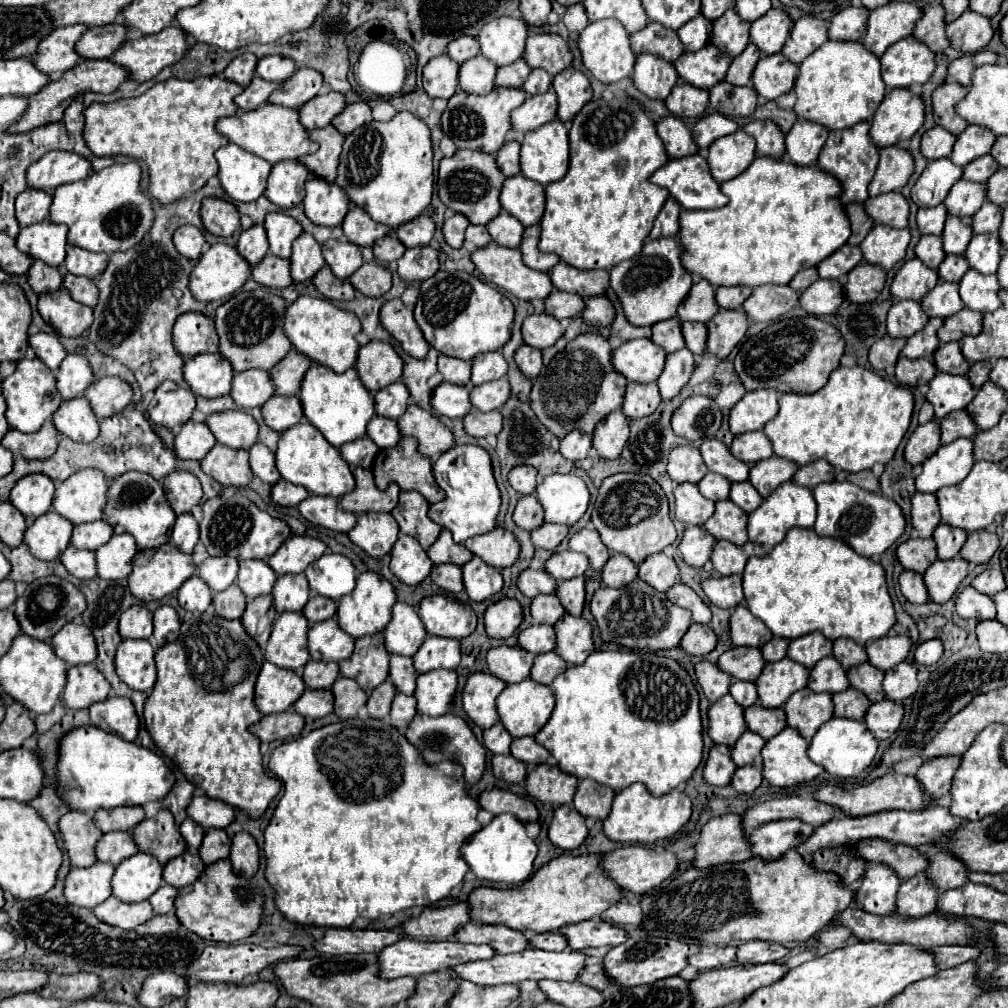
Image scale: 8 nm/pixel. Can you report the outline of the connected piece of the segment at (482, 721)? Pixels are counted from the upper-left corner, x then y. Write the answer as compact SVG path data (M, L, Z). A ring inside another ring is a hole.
M476 672L468 678L462 692L462 702L470 720L474 720L480 728L490 728L500 720L496 698L504 686L506 684L490 672Z

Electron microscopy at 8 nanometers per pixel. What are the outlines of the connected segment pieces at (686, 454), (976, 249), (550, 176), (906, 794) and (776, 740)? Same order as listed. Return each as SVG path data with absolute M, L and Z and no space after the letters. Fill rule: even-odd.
M692 444L676 446L668 458L668 474L674 482L700 482L706 476L708 468L700 456L700 450Z
M976 234L966 250L970 268L982 274L996 274L1000 256L1002 256L1002 248L1000 248L1000 240L996 240L996 234Z
M556 118L536 132L526 132L522 142L522 174L540 184L558 182L568 172L570 146L568 130Z
M888 774L888 776L880 776L876 780L872 780L870 784L858 786L858 788L836 788L836 786L822 786L820 790L816 790L814 794L816 800L824 802L824 804L832 804L836 808L840 808L846 816L864 816L864 814L872 814L872 812L882 812L882 810L922 810L928 806L934 806L934 802L930 804L930 800L926 798L926 794L922 792L920 782L914 776L898 776L898 774Z
M786 726L784 732L768 740L762 750L764 778L778 788L814 780L824 768L808 760L808 744L796 728Z

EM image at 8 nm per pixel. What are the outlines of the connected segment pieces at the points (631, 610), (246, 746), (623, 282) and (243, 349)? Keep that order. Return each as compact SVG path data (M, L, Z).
M634 580L626 588L606 588L602 586L592 602L590 610L598 622L600 638L606 642L616 642L630 650L668 650L676 648L692 624L692 614L668 600L664 592L656 592L644 580Z
M206 610L192 620L182 622L180 636L154 654L158 680L144 706L144 718L152 740L186 774L186 778L196 788L202 788L206 796L232 804L252 818L260 818L270 800L280 792L280 782L264 772L260 738L248 730L252 722L262 718L262 712L254 706L254 684L262 660L260 646L248 638L242 620L226 620L212 610Z
M648 240L636 258L620 262L616 268L612 268L610 286L614 288L630 324L652 326L660 320L672 318L676 314L676 308L692 288L692 276L680 260L680 240Z
M256 288L252 292L238 292L226 304L216 310L216 330L220 336L220 354L232 362L234 372L250 368L270 370L292 348L284 336L284 312L286 302L268 288Z

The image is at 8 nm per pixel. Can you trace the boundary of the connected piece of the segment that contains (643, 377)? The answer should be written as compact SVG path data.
M650 338L628 340L614 350L614 368L632 382L654 382L664 370L666 352Z

